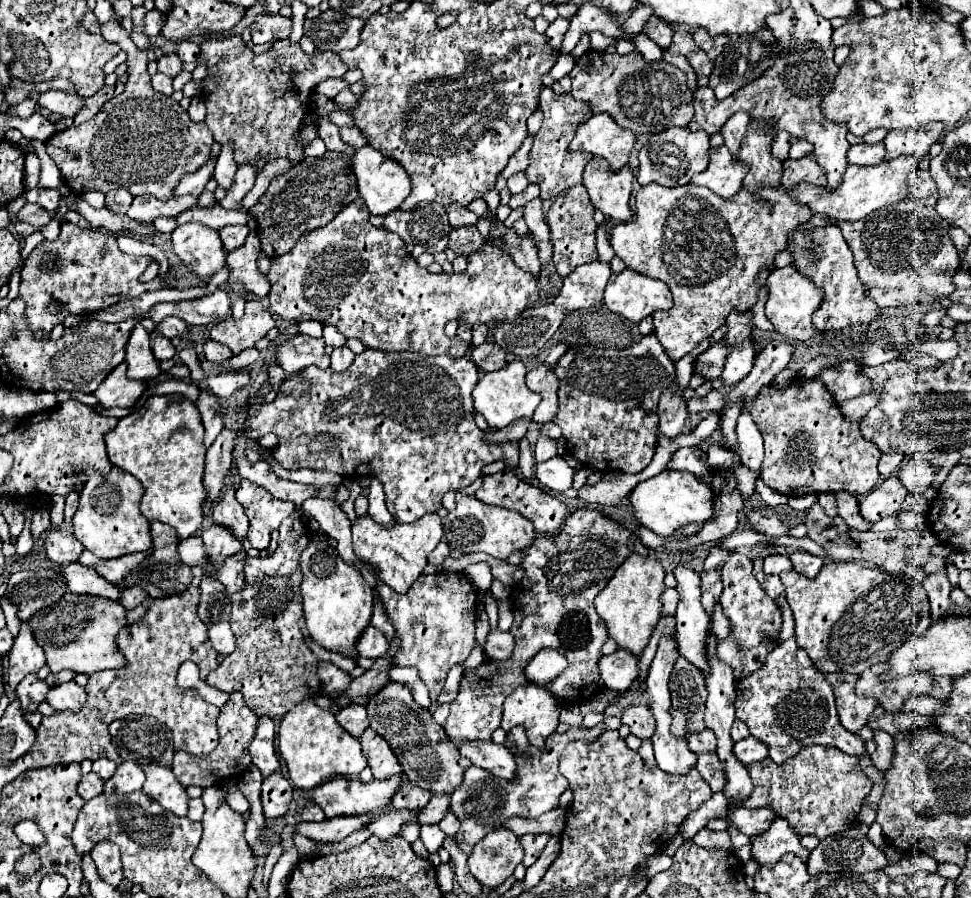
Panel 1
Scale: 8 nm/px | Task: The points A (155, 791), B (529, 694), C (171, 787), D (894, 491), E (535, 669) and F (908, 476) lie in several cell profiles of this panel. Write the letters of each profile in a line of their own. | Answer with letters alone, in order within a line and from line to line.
A C
B
D
E
F

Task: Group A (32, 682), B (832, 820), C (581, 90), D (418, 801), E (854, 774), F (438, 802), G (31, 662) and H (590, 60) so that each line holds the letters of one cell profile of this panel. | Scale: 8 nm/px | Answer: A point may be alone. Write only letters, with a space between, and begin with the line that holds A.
A
B E
C H
D
F
G

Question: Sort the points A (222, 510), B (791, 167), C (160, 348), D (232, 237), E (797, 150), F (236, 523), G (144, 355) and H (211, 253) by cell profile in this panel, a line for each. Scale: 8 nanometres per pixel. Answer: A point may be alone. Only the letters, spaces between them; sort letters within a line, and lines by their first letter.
A F
B
C
D
E
G
H

